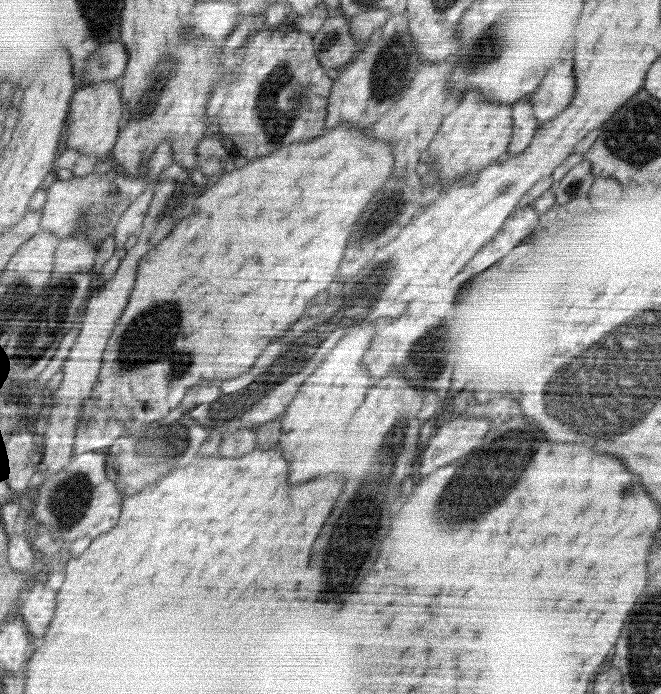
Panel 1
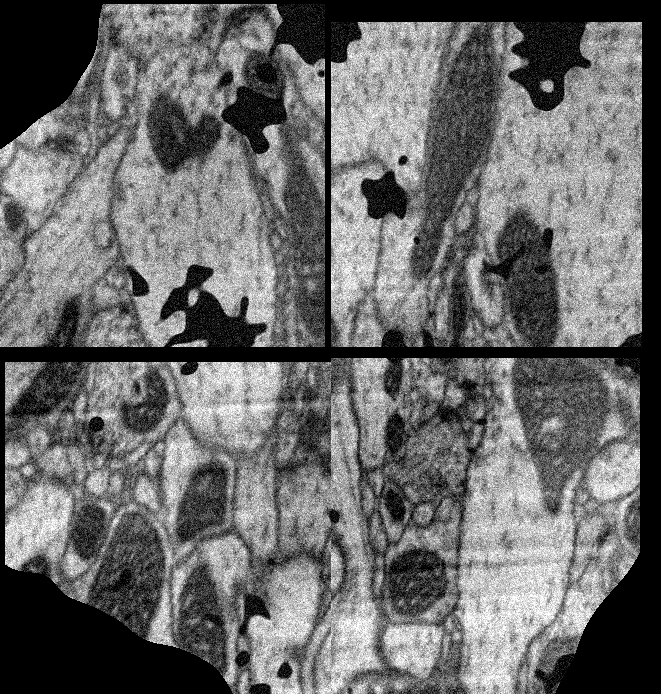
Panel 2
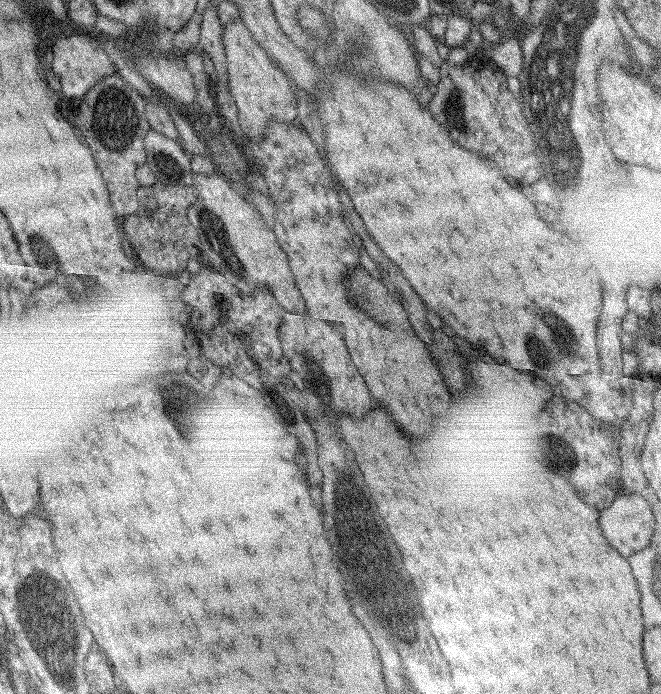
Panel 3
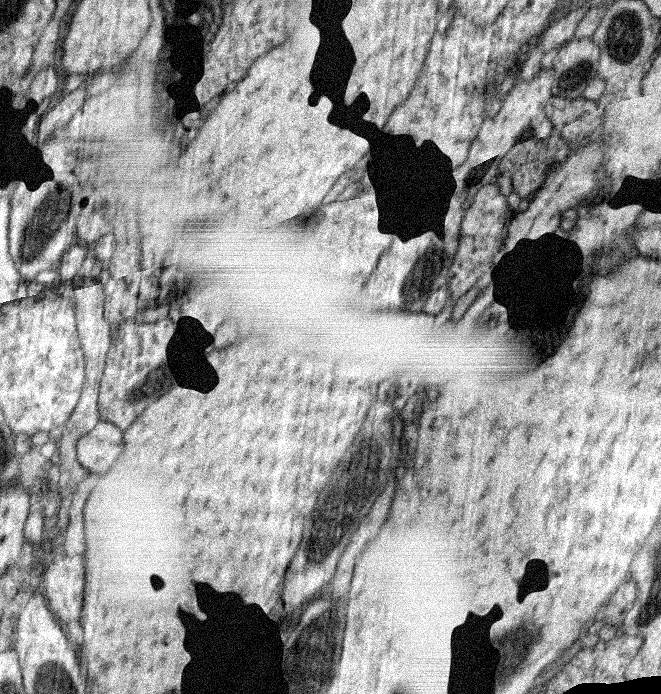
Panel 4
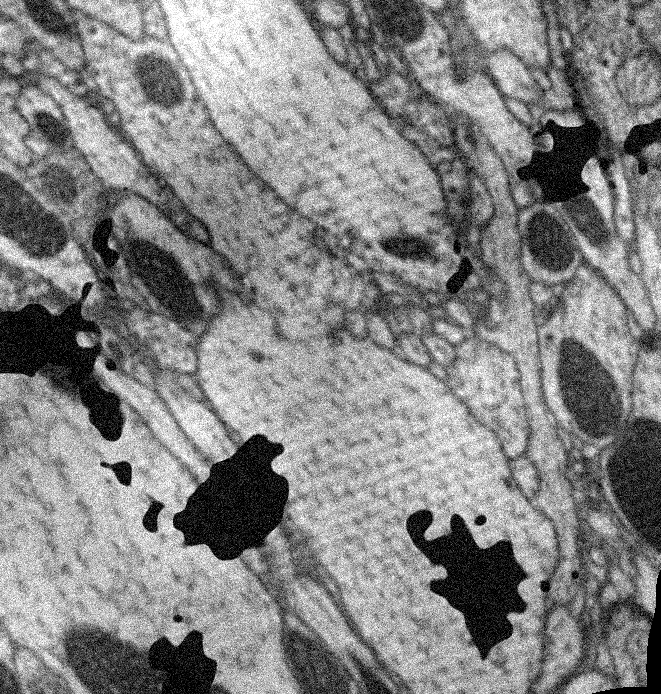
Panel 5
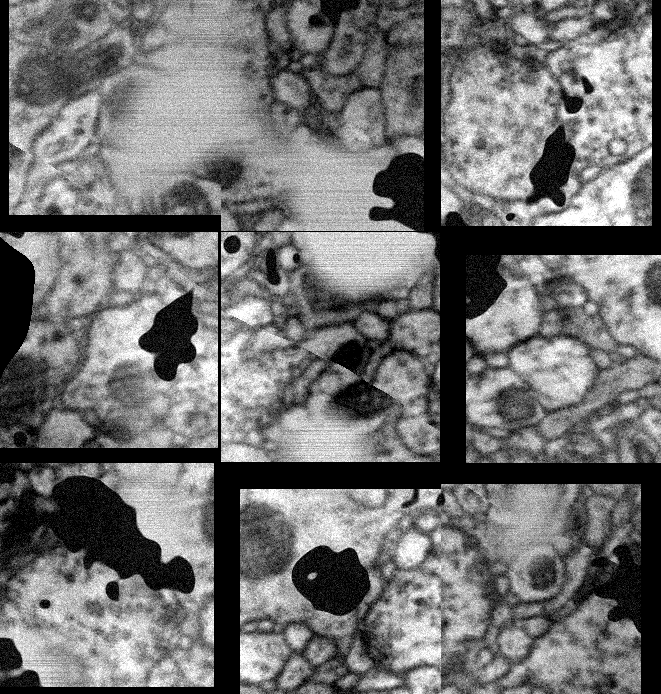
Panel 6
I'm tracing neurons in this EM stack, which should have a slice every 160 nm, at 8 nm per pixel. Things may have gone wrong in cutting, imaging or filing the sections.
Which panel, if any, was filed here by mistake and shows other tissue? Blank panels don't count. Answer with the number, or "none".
6

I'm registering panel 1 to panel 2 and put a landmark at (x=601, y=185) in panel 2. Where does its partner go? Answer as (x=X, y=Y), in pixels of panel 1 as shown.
(x=508, y=579)

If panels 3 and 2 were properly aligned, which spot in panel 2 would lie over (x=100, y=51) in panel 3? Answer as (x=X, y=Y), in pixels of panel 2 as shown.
(x=396, y=657)

